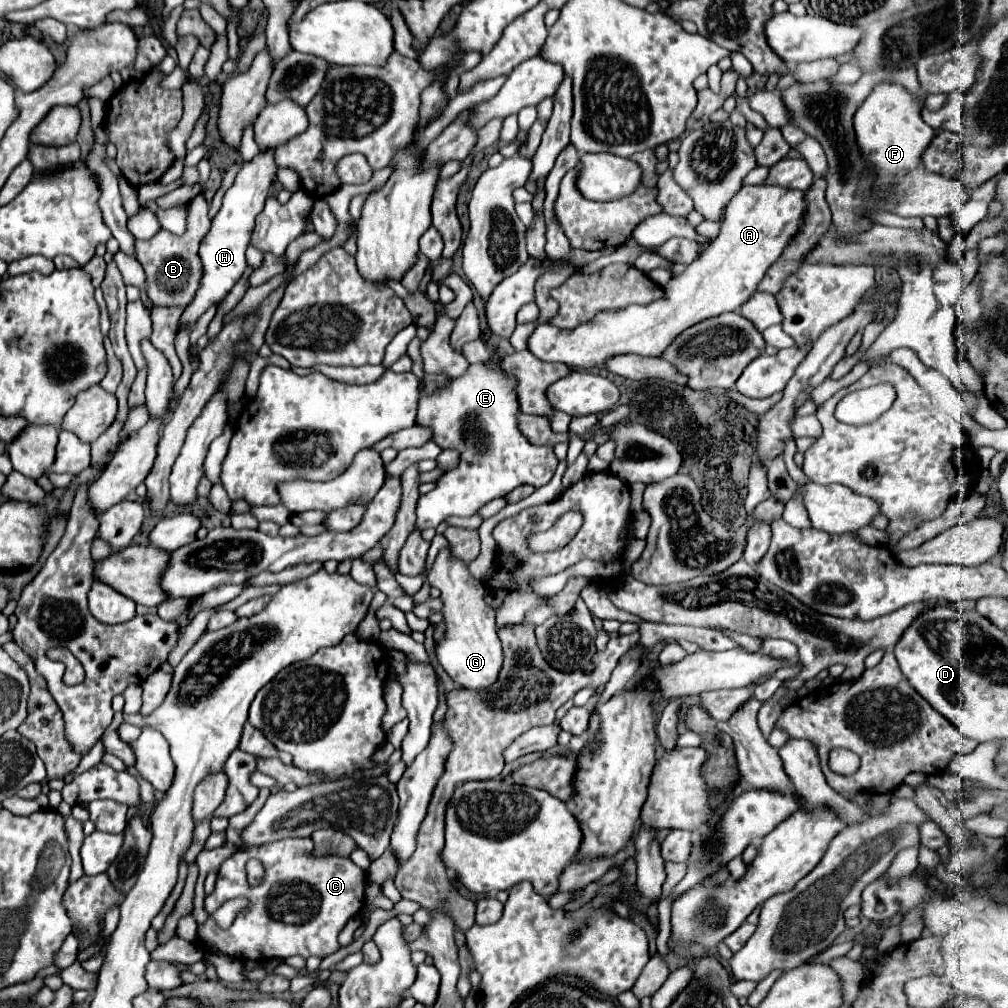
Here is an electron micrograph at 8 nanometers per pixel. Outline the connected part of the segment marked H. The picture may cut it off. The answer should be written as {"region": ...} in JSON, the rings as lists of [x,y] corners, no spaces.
{"region":[[[259,152],[251,162],[247,162],[239,170],[233,186],[225,192],[223,206],[217,212],[217,216],[213,218],[211,230],[207,232],[207,236],[203,238],[201,248],[199,248],[199,256],[203,260],[201,286],[199,286],[193,302],[181,314],[179,328],[189,326],[193,330],[199,316],[205,314],[211,306],[217,306],[219,302],[223,302],[225,296],[229,294],[229,290],[243,276],[243,272],[247,268],[245,250],[247,250],[247,246],[251,242],[251,232],[255,228],[255,216],[263,210],[263,202],[267,198],[267,192],[269,192],[269,186],[271,186],[273,178],[275,178],[275,172],[277,172],[277,164],[273,160],[273,152],[271,154]]]}

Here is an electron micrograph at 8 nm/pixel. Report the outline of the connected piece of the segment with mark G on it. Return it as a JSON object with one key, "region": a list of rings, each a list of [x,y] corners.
{"region":[[[449,546],[439,550],[431,572],[427,574],[427,582],[441,590],[439,598],[443,602],[441,614],[445,622],[445,634],[435,646],[439,664],[463,688],[475,690],[489,686],[499,674],[499,666],[503,664],[503,652],[495,628],[495,610],[483,600],[483,584],[469,574],[467,564],[453,556]]]}

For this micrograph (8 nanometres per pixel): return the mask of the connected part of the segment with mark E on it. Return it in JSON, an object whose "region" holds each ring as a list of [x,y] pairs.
{"region":[[[487,344],[489,352],[493,354],[497,366],[487,366],[487,364],[471,364],[471,368],[455,378],[447,388],[427,396],[421,390],[421,398],[419,398],[419,410],[417,410],[417,424],[421,426],[429,426],[433,428],[433,440],[441,446],[441,448],[457,448],[461,452],[461,464],[455,470],[445,472],[439,480],[435,490],[431,490],[429,494],[423,494],[419,498],[417,504],[417,528],[425,530],[425,528],[437,528],[439,522],[443,522],[449,516],[473,516],[477,514],[487,502],[509,494],[513,488],[521,486],[521,484],[533,484],[535,488],[545,486],[553,474],[555,468],[559,464],[557,456],[553,454],[551,446],[531,446],[527,442],[527,438],[521,436],[519,428],[517,428],[517,412],[519,412],[519,404],[515,398],[515,382],[511,382],[511,378],[507,378],[501,370],[501,358],[495,354],[495,348],[491,344]]]}

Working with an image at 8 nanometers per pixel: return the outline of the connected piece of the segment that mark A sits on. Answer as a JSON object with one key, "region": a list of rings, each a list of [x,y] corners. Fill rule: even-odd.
{"region":[[[743,186],[727,204],[725,222],[711,246],[679,276],[665,286],[665,298],[645,306],[627,306],[619,312],[599,312],[589,324],[573,330],[541,324],[527,338],[527,350],[543,362],[563,362],[577,370],[601,368],[605,358],[615,354],[661,356],[663,350],[687,326],[735,312],[747,302],[765,270],[773,266],[795,236],[805,214],[805,194],[779,186]]]}

